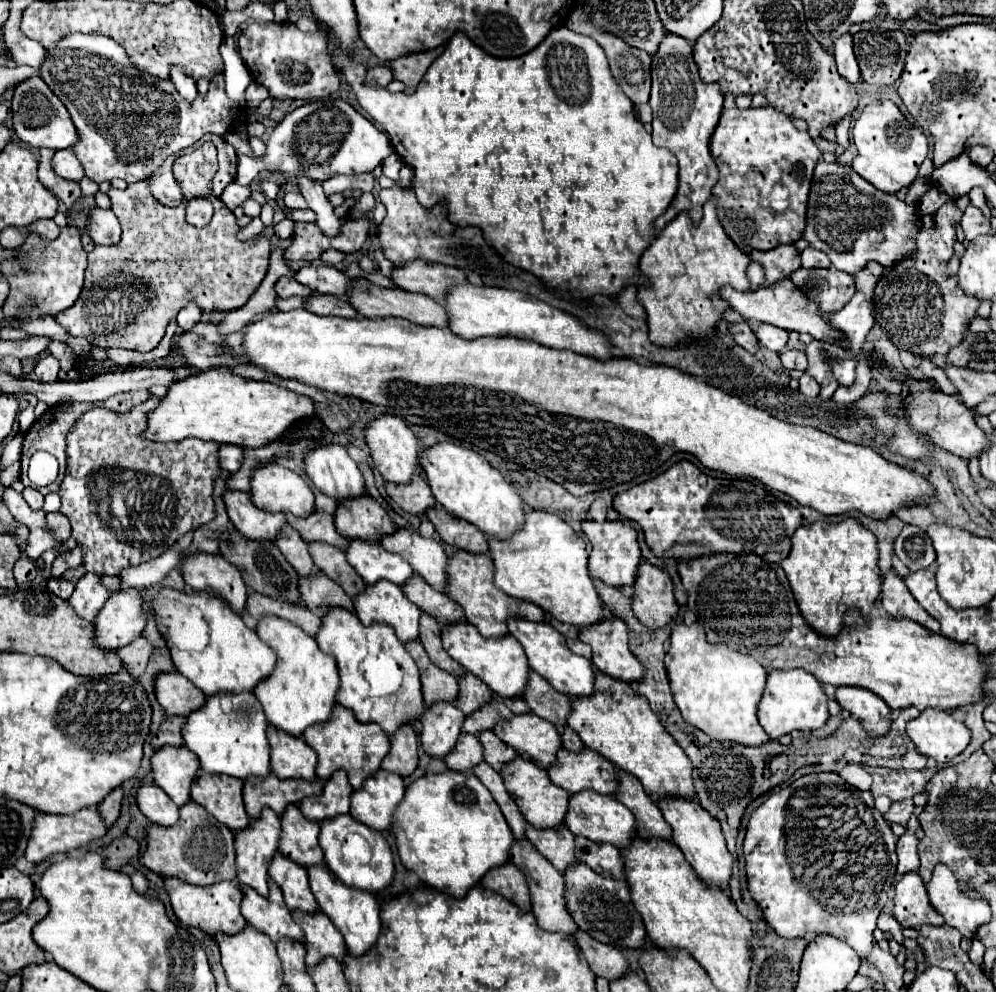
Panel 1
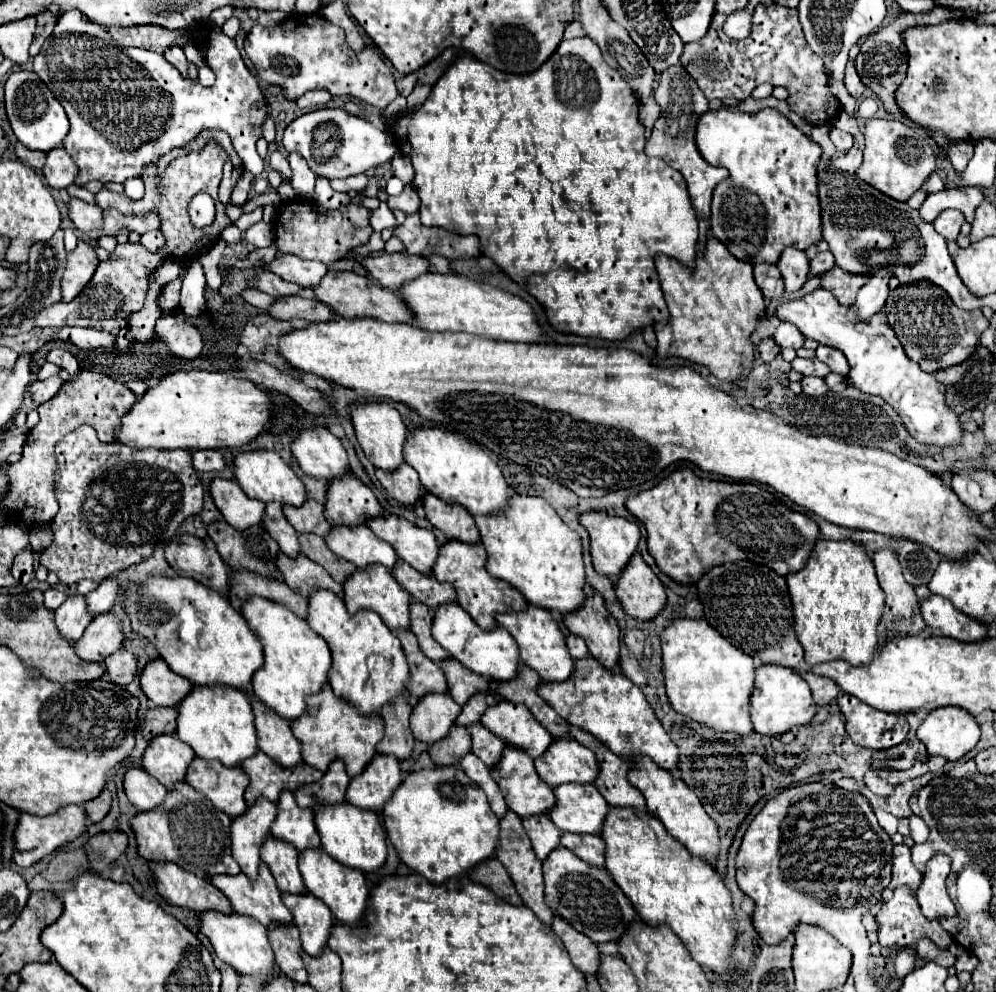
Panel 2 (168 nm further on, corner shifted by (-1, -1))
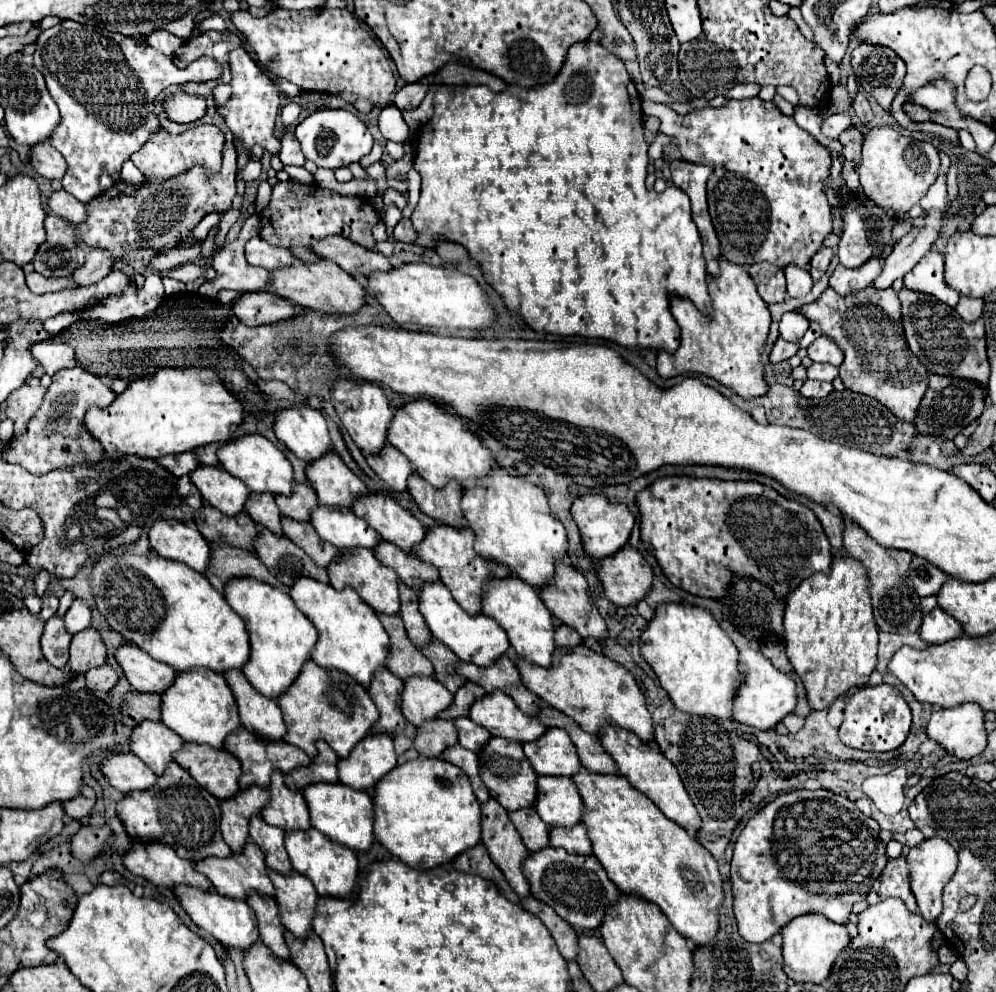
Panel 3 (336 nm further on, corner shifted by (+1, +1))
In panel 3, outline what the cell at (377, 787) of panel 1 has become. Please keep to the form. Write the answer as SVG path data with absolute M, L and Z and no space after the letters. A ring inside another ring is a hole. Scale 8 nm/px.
M369 735L345 761L339 759L339 777L341 783L353 789L371 791L373 785L397 767L397 755L393 749L391 737Z

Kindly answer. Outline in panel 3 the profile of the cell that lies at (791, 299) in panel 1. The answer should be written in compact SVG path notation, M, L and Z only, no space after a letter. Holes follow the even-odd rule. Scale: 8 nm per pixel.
M873 285L841 297L835 289L827 287L823 295L799 309L809 321L817 321L823 335L835 339L843 349L845 359L839 365L841 381L849 391L863 393L881 401L897 419L913 421L919 401L927 391L927 371L919 365L917 357L909 351L901 321L901 303L897 293L889 289L877 289Z

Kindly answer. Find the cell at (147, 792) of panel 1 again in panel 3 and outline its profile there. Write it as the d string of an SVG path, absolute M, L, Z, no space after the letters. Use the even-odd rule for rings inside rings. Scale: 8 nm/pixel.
M117 753L103 759L99 771L121 793L143 791L157 781L157 775L147 765L143 765L133 753Z

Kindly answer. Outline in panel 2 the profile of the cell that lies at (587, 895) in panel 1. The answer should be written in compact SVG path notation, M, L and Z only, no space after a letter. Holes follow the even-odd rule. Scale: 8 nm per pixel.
M555 849L547 861L543 861L545 875L545 901L553 909L557 917L569 921L577 931L587 935L593 943L619 941L629 929L631 923L637 921L637 913L631 901L623 895L613 877L605 869L591 867L569 849Z

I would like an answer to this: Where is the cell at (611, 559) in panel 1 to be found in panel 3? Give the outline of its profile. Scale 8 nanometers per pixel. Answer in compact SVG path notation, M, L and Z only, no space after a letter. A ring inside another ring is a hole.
M597 493L577 497L571 505L571 515L581 531L583 547L585 547L587 555L593 559L605 559L605 557L617 553L617 549L621 549L629 541L631 529L635 525L635 517L627 509L627 505L611 503L605 495L597 495Z

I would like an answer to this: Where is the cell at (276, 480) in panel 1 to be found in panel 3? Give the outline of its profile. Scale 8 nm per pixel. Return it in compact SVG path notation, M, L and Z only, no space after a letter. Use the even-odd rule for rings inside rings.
M247 433L217 449L217 459L225 471L241 479L251 491L269 491L289 495L293 489L293 467L287 457L269 439L257 433Z

